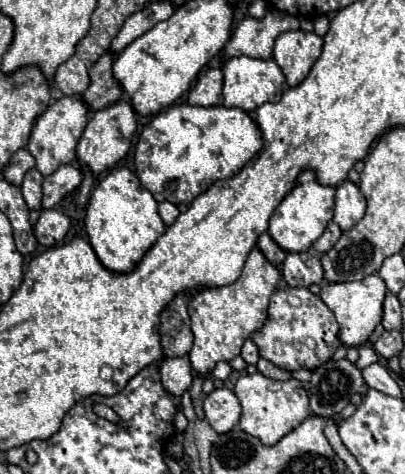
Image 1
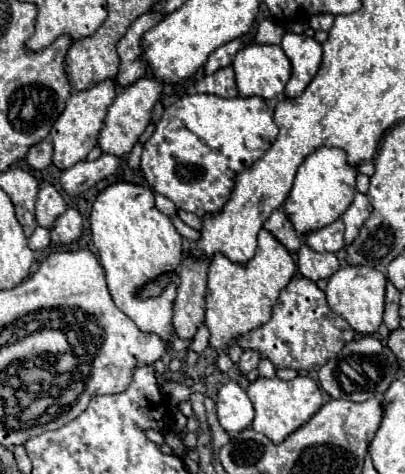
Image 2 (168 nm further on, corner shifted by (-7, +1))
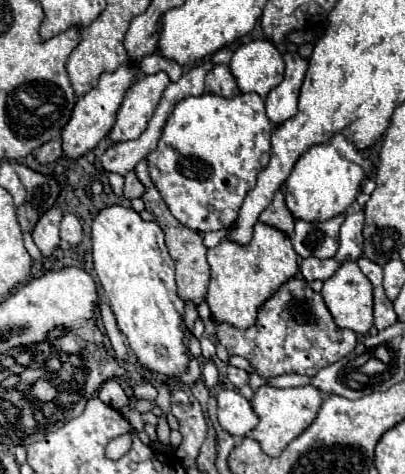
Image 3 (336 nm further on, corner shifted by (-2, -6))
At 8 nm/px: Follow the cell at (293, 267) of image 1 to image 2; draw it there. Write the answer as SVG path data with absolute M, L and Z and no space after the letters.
M302 245L298 251L298 271L312 279L328 279L340 269L340 261L334 253L316 253L308 245Z

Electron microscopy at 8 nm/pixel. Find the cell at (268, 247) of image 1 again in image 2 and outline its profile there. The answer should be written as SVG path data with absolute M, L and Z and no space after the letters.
M276 209L266 221L264 221L264 229L268 229L290 253L298 251L302 245L300 235L296 233L294 225L288 221L284 209Z

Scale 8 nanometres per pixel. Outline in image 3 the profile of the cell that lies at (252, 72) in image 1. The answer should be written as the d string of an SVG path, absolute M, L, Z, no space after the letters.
M253 40L231 56L231 74L243 94L255 92L265 98L283 80L283 58L269 40Z

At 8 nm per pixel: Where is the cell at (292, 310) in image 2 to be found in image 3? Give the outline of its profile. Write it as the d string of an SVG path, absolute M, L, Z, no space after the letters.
M291 278L283 284L261 306L255 326L237 330L227 324L217 324L217 336L229 354L247 358L255 372L263 378L275 378L291 372L315 376L327 364L333 364L349 354L357 344L357 334L337 328L321 294L313 292L303 278Z

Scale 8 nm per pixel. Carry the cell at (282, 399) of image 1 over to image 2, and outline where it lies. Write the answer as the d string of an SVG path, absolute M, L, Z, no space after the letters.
M258 377L254 383L250 383L248 397L256 411L252 429L264 433L272 443L282 443L290 433L300 429L324 403L318 383L312 381L310 377L296 377L292 381L282 381L278 377L274 379Z

